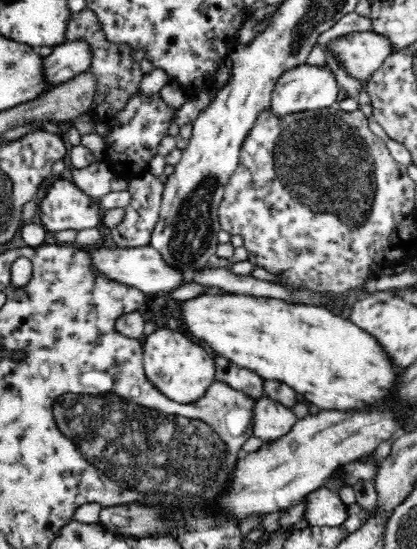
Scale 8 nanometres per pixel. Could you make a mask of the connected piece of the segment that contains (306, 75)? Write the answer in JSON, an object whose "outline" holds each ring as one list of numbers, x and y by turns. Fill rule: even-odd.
{"outline":[[304,64,292,70,286,70,280,78,277,78,276,86,271,94,270,109,276,115,287,115,309,110,330,108,336,96,340,92,340,86,336,81,334,72,327,66,310,66]]}

